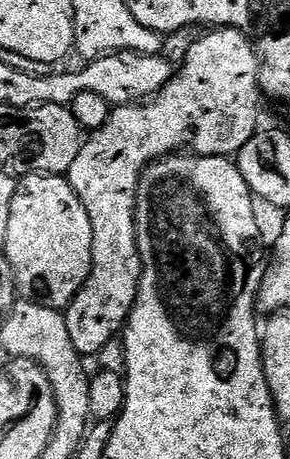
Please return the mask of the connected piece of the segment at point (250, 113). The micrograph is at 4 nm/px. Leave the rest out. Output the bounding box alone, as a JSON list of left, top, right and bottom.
[64,27,262,355]

